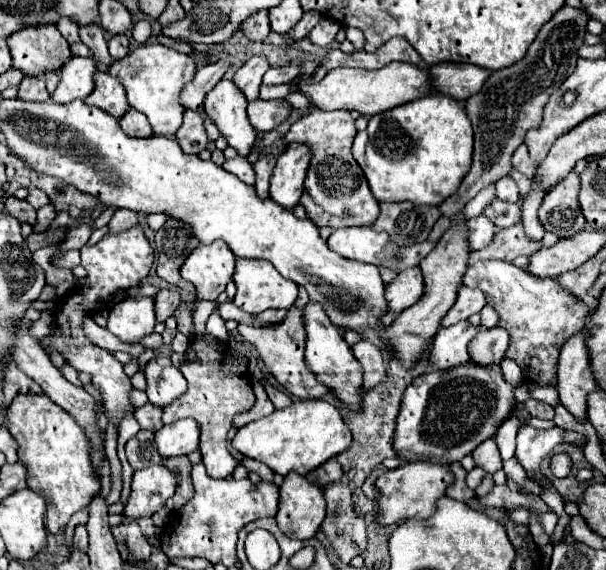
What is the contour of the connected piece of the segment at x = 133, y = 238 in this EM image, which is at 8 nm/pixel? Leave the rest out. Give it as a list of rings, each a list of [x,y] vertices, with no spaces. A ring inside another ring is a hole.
[[[133,226],[123,232],[109,232],[93,246],[85,244],[81,248],[81,266],[87,270],[85,284],[79,288],[79,292],[73,292],[65,302],[61,302],[53,310],[55,312],[55,332],[53,336],[43,338],[43,340],[49,340],[49,352],[59,352],[65,358],[65,362],[73,366],[77,372],[87,372],[91,376],[91,384],[101,392],[105,414],[117,428],[119,428],[119,422],[131,410],[129,394],[133,386],[123,372],[123,364],[117,362],[111,352],[95,346],[85,336],[83,320],[89,318],[99,308],[103,298],[119,290],[129,290],[129,288],[139,286],[139,282],[149,274],[153,260],[155,260],[153,248],[141,226]]]

